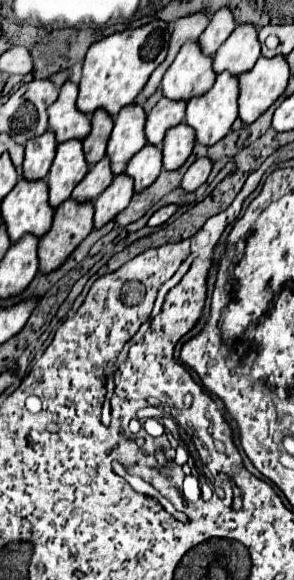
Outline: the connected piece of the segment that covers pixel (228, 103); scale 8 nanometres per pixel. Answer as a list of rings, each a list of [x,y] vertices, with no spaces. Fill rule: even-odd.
[[[221,73],[205,97],[187,103],[185,123],[195,129],[197,143],[211,147],[231,131],[237,119],[237,81]]]

